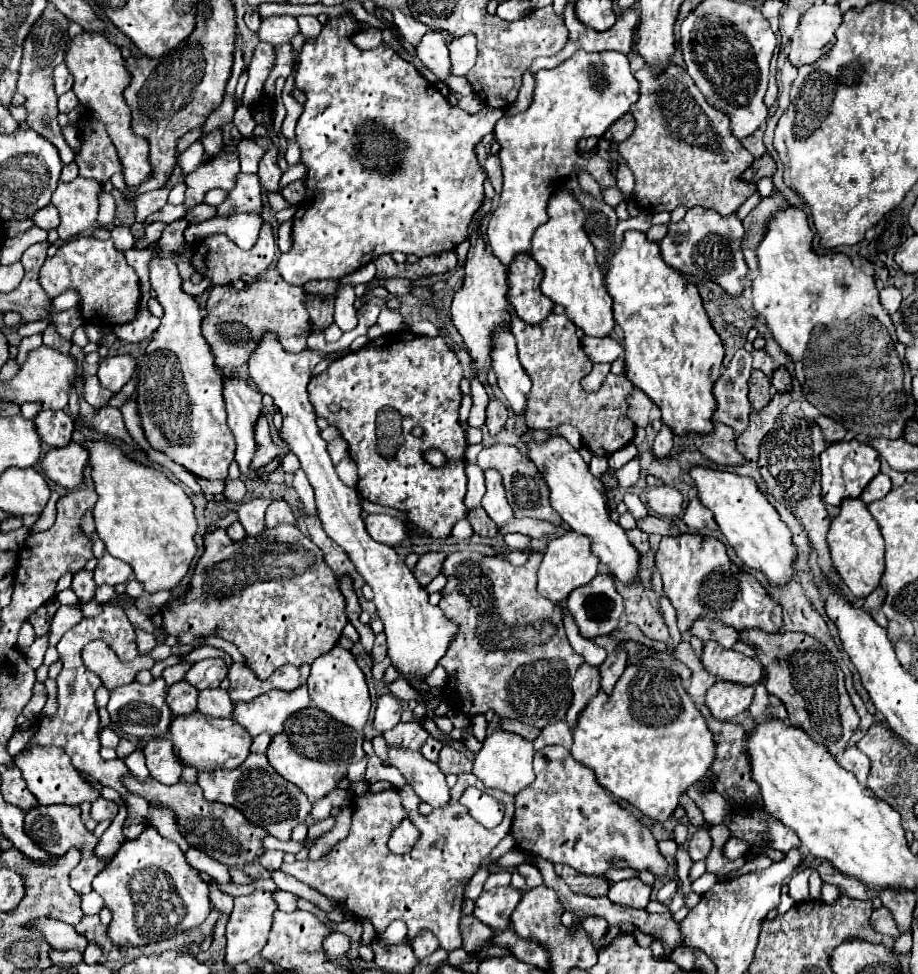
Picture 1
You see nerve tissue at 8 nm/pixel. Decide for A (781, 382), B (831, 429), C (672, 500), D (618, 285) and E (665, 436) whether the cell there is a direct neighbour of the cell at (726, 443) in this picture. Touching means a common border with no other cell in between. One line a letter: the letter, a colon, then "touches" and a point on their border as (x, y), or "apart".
A: apart
B: apart
C: apart
D: touches (706, 433)
E: apart

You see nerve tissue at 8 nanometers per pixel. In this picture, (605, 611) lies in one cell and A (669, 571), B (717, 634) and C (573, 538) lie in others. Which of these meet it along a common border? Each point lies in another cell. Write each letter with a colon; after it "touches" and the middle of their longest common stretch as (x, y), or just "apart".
A: apart
B: apart
C: touches (581, 586)

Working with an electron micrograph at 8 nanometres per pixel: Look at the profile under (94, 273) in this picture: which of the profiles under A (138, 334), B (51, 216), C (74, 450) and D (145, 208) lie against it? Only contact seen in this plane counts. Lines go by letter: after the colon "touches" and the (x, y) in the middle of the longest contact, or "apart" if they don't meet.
A: touches (129, 320)
B: apart
C: apart
D: apart

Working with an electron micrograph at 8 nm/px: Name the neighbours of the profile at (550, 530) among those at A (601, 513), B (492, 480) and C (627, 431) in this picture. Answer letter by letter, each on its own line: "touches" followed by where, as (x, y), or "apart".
A: touches (568, 525)
B: touches (506, 523)
C: apart

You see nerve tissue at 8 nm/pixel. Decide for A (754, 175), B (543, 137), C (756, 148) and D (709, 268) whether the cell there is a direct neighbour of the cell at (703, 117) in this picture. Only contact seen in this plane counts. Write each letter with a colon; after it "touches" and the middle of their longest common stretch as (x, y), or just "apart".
A: touches (744, 171)
B: touches (639, 91)
C: touches (746, 149)
D: touches (712, 210)

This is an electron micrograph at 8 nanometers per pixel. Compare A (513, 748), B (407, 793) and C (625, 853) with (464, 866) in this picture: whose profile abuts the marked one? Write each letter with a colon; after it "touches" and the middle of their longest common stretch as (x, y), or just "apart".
A: touches (489, 786)
B: touches (401, 804)
C: touches (513, 813)

